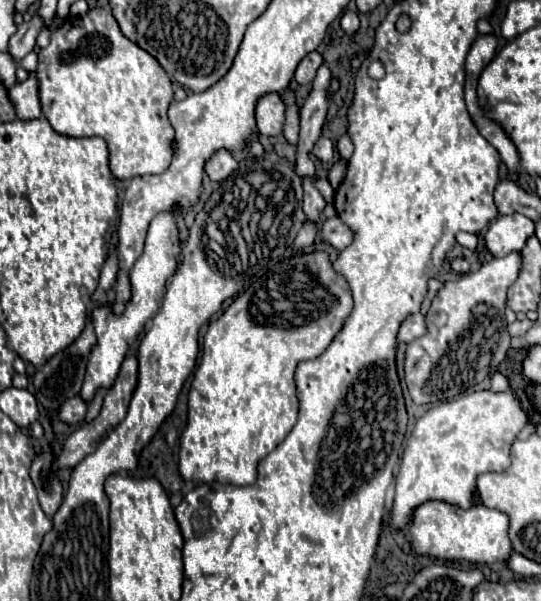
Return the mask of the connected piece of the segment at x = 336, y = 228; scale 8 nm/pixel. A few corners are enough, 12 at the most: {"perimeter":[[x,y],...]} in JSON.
{"perimeter":[[339,217],[323,221],[321,239],[343,251],[353,233]]}

